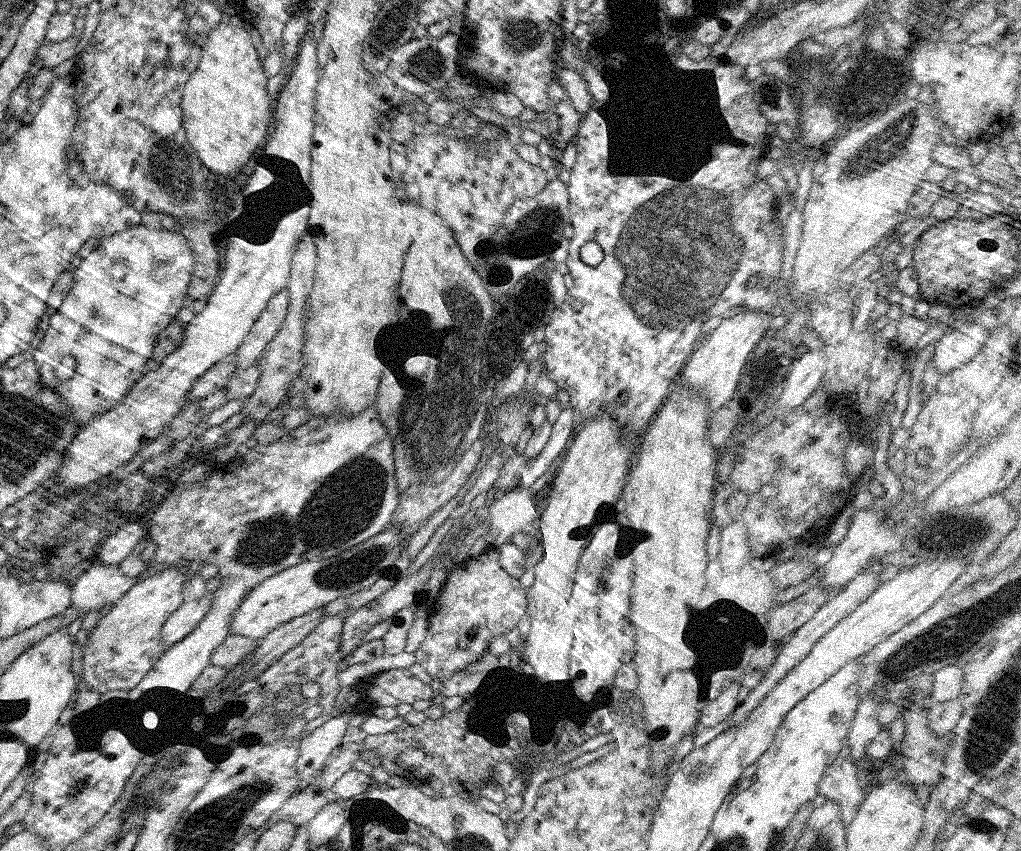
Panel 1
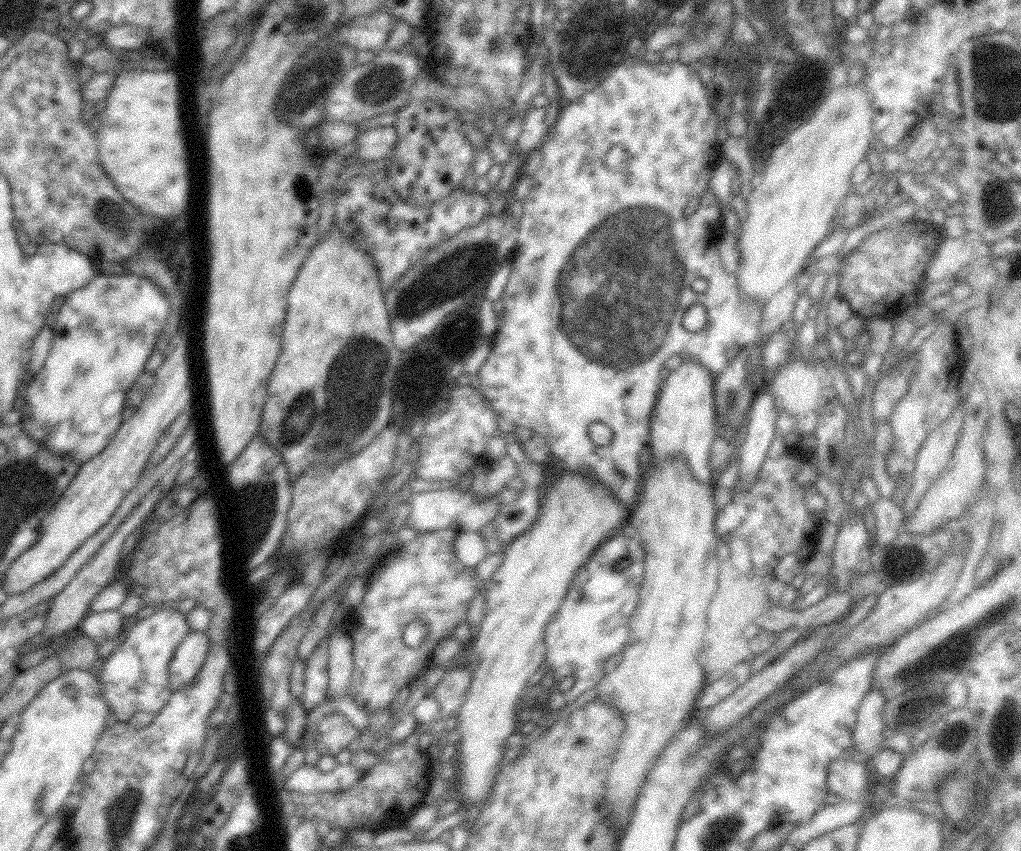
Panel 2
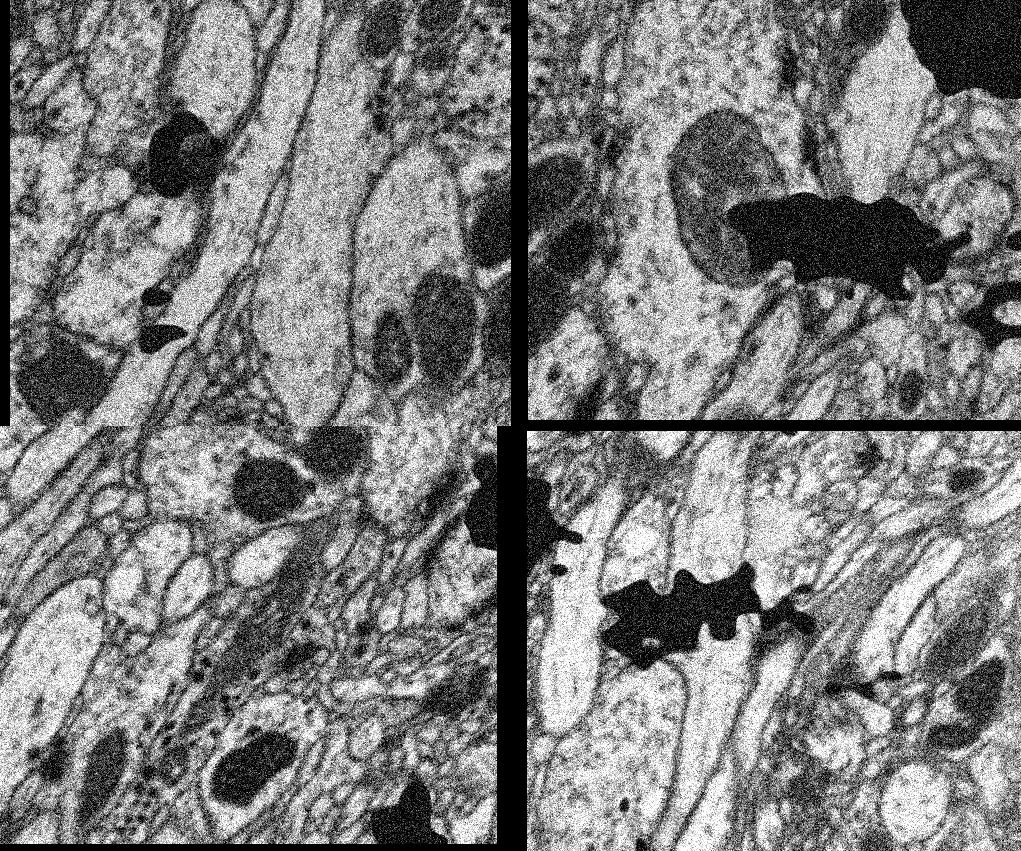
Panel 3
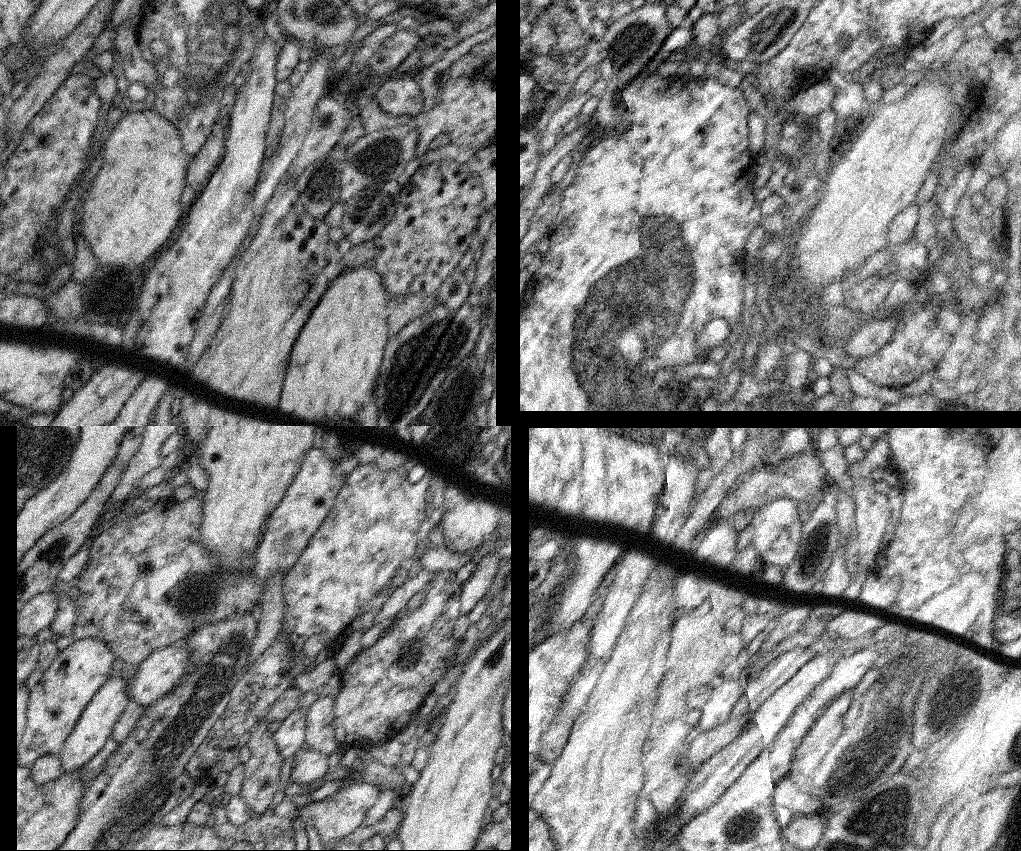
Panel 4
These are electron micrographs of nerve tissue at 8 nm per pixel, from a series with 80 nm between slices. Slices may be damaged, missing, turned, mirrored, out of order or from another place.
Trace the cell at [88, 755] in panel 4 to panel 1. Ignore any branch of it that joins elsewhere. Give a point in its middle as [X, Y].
[180, 625]

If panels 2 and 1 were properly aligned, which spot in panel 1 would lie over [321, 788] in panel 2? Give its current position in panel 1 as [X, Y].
[383, 731]

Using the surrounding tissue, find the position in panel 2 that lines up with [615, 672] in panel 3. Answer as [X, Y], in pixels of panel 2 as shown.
[535, 736]

